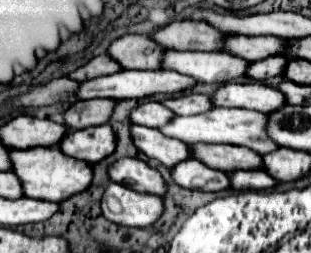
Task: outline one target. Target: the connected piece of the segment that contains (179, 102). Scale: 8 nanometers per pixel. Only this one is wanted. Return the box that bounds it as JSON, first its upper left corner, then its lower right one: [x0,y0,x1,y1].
[163,94,213,116]

